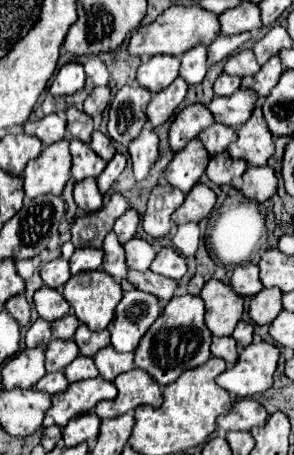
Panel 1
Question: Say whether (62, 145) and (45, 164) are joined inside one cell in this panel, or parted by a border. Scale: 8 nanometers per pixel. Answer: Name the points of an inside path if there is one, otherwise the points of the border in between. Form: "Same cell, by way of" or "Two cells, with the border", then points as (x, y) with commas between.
Same cell, by way of (46, 162)

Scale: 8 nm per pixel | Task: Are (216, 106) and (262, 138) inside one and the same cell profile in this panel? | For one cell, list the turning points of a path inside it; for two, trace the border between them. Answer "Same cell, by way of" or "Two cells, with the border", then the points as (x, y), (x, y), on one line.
Two cells, with the border (236, 129), (241, 128), (243, 124), (246, 124), (249, 121), (249, 118), (252, 116), (253, 110), (256, 108), (256, 105), (260, 103)

